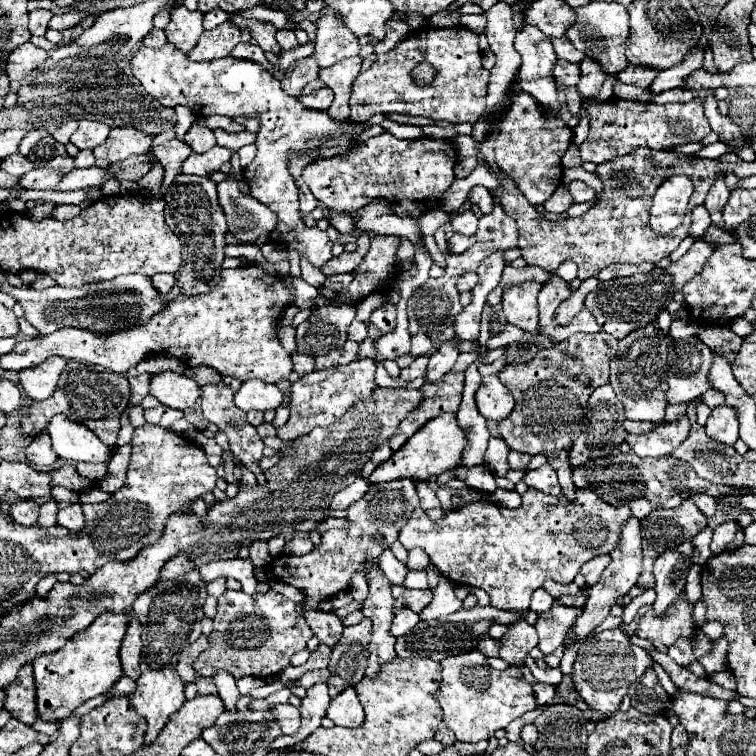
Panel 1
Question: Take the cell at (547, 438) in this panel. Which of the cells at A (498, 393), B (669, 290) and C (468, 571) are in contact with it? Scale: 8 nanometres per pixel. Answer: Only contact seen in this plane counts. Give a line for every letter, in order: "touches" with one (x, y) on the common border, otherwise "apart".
A: touches (511, 395)
B: touches (611, 334)
C: touches (574, 499)

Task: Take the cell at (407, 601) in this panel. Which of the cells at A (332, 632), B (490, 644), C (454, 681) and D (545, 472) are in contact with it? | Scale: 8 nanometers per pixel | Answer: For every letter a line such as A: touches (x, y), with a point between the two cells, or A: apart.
A: apart
B: apart
C: apart
D: apart

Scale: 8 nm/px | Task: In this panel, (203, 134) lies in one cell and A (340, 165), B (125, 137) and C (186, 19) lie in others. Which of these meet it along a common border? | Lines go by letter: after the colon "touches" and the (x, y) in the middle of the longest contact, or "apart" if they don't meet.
A: apart
B: apart
C: apart

